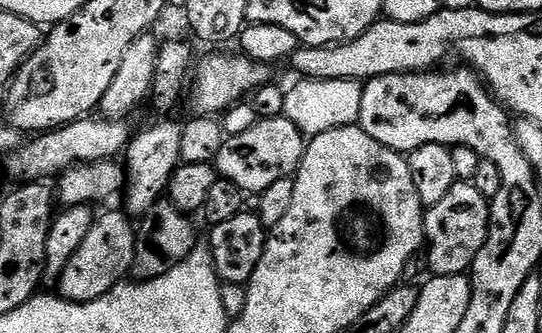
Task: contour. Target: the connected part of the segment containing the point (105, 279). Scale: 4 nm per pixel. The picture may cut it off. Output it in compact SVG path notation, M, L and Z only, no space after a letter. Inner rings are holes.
M125 212L120 213L105 214L102 218L100 215L94 221L91 232L87 232L87 240L83 240L83 244L79 244L79 252L75 252L75 256L71 256L67 268L63 268L59 294L65 301L90 302L95 300L122 281L127 272L132 271L133 249L137 243L137 235L130 215Z

